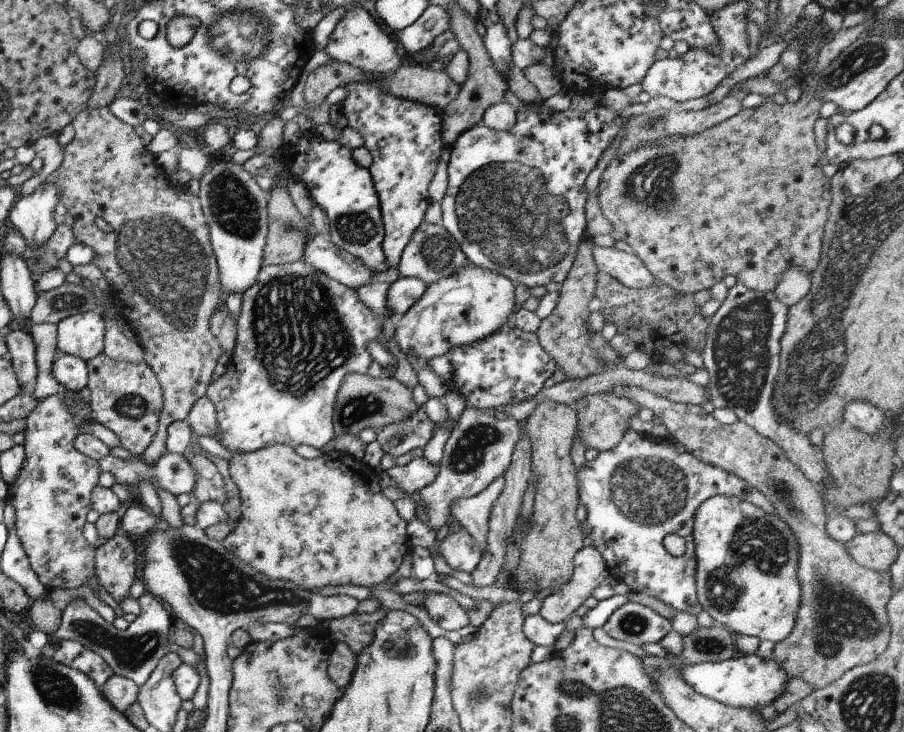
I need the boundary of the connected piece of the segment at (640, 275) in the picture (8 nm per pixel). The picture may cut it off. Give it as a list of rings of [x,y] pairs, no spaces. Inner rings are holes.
[[[592,245],[592,259],[601,273],[607,273],[623,286],[644,289],[654,285],[654,276],[645,268],[639,257],[614,247]]]

